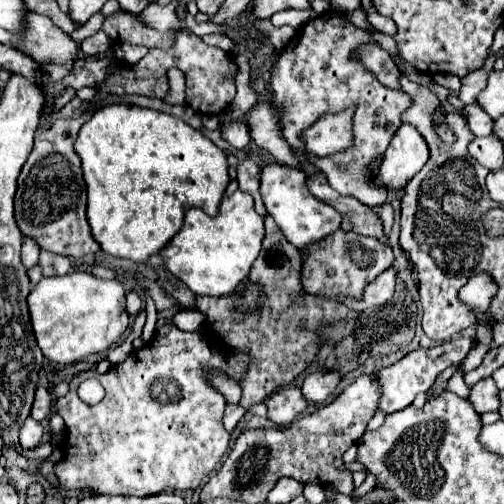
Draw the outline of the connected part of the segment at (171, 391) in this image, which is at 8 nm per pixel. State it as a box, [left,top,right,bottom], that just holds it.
[54,324,246,496]

